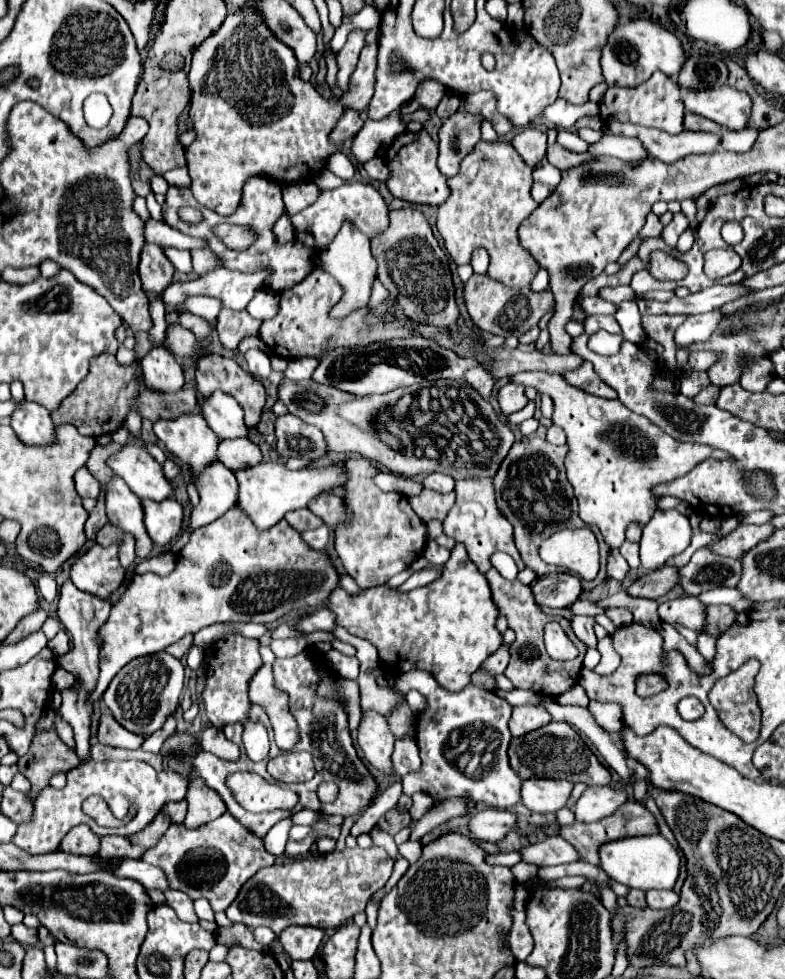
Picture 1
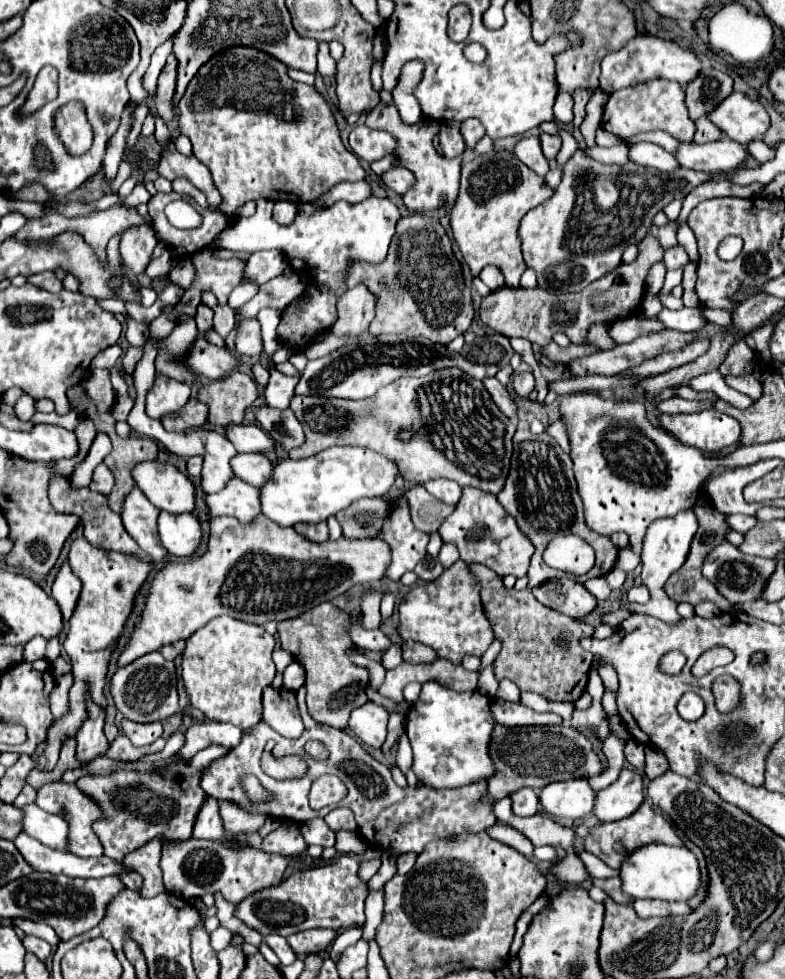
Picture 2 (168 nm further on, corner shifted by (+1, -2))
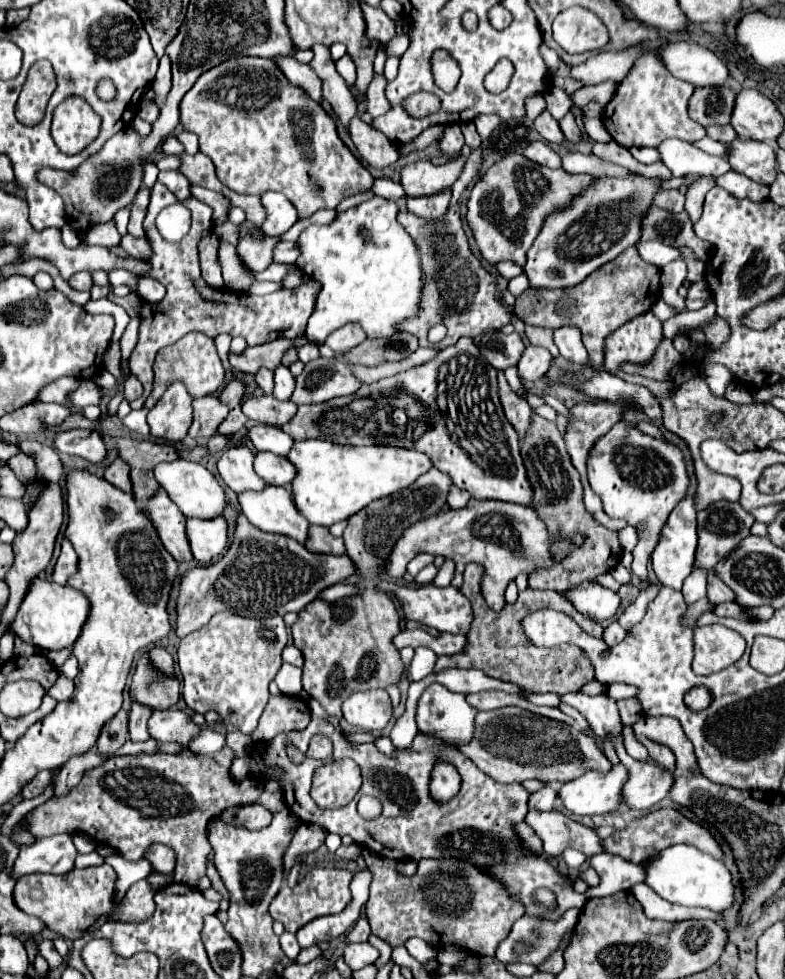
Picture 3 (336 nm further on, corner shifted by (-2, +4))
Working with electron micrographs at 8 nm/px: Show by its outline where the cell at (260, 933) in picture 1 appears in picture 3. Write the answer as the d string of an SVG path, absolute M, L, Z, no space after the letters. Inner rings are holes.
M286 931L280 935L280 947L282 947L284 955L290 957L290 959L296 959L296 955L300 951L300 945L298 945L296 937L292 933L286 933Z

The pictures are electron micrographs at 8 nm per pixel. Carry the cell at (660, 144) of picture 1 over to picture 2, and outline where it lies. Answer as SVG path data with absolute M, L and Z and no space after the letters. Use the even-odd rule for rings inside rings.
M723 137L721 143L683 143L675 157L683 167L689 169L705 173L723 173L739 169L747 161L749 153L745 145Z

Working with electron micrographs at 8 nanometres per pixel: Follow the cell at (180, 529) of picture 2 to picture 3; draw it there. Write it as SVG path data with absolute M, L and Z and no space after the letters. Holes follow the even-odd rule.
M224 517L214 519L188 519L186 537L192 549L192 555L198 563L208 563L212 557L220 555L226 549L226 521Z

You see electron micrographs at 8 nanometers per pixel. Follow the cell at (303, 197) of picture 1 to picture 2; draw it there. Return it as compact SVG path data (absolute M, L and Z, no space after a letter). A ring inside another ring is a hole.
M357 181L357 183L339 183L335 185L329 195L323 195L323 199L315 201L317 205L333 205L337 201L347 201L347 203L359 203L367 197L373 195L373 189L367 181Z

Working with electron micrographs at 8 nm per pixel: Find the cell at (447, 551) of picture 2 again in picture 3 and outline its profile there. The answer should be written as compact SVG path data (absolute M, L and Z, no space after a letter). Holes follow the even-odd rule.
M444 559L444 565L440 567L434 583L436 583L438 587L446 587L446 585L450 585L452 577L454 577L454 561L452 561L452 559Z

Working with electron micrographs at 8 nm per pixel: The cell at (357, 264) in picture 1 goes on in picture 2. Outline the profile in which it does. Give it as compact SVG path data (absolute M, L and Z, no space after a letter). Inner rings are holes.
M357 285L337 301L339 317L333 325L337 337L359 337L375 319L375 297L365 285Z

